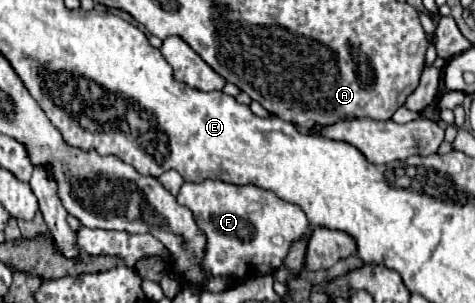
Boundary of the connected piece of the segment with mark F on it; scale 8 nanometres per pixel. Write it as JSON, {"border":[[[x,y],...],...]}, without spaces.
{"border":[[[204,180],[202,184],[184,182],[176,198],[178,204],[192,210],[200,230],[208,238],[204,268],[214,276],[230,274],[236,282],[276,272],[290,244],[308,230],[308,218],[302,208],[258,186],[236,186],[222,180]]]}

